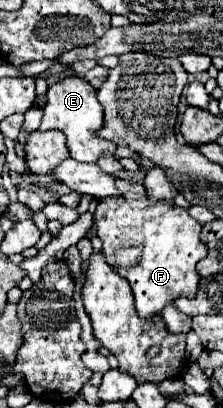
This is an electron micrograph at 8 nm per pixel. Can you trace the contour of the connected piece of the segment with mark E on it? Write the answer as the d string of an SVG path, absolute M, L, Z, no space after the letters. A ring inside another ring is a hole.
M70 77L48 89L48 105L44 107L40 131L50 131L50 129L62 131L68 139L68 149L72 159L82 163L96 163L100 157L114 157L120 161L120 157L116 157L116 145L98 137L102 125L104 125L102 105L98 103L96 89L90 83L78 77Z

